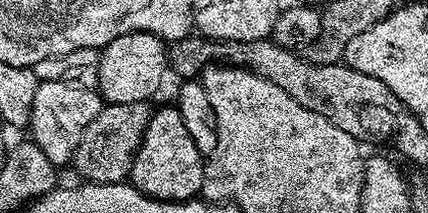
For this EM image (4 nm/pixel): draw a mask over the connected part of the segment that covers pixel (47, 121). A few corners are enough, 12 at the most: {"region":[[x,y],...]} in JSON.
{"region":[[37,82],[31,142],[71,164],[99,90]]}

